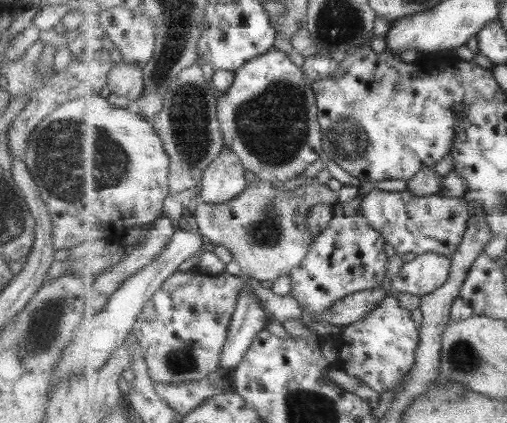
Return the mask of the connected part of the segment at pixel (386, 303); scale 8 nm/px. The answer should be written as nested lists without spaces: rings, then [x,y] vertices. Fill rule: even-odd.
[[[389,294],[374,310],[366,313],[364,318],[341,327],[341,333],[329,339],[338,350],[343,370],[381,394],[398,387],[399,380],[415,366],[421,341],[420,330],[421,326],[416,326],[416,322],[412,320],[411,310],[402,308],[400,300]]]

